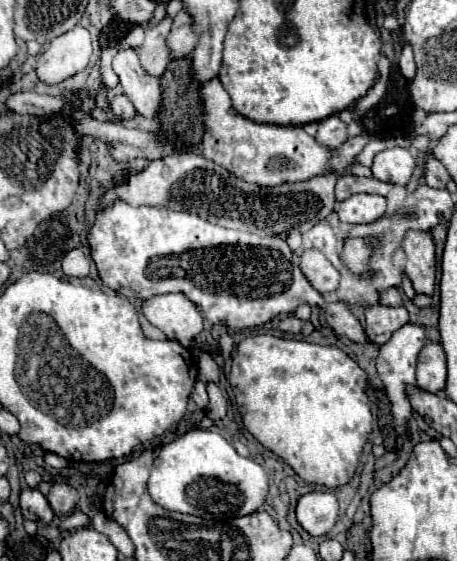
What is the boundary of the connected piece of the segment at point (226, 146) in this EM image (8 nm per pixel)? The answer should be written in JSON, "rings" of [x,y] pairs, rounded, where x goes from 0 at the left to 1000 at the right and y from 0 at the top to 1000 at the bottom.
{"rings":[[[479,139],[453,146],[440,160],[449,182],[449,239],[444,239],[444,278],[492,296],[505,310],[536,324],[567,332],[606,332],[624,324],[676,321],[716,303],[720,264],[689,253],[685,242],[667,239],[659,225],[611,225],[567,221],[505,193],[505,175],[484,153]]]}

